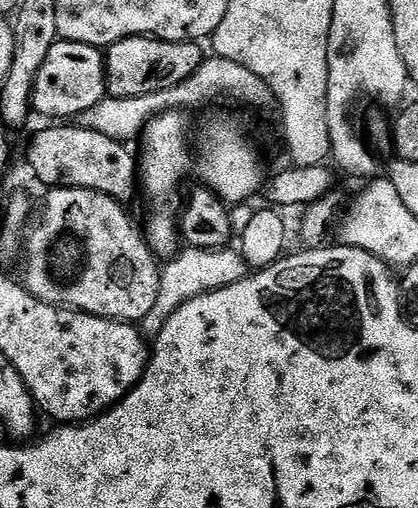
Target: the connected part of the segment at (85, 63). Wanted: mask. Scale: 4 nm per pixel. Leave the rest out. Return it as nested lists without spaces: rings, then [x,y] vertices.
[[[58,40],[47,54],[33,88],[33,109],[49,119],[75,119],[107,95],[105,53],[98,46]]]

